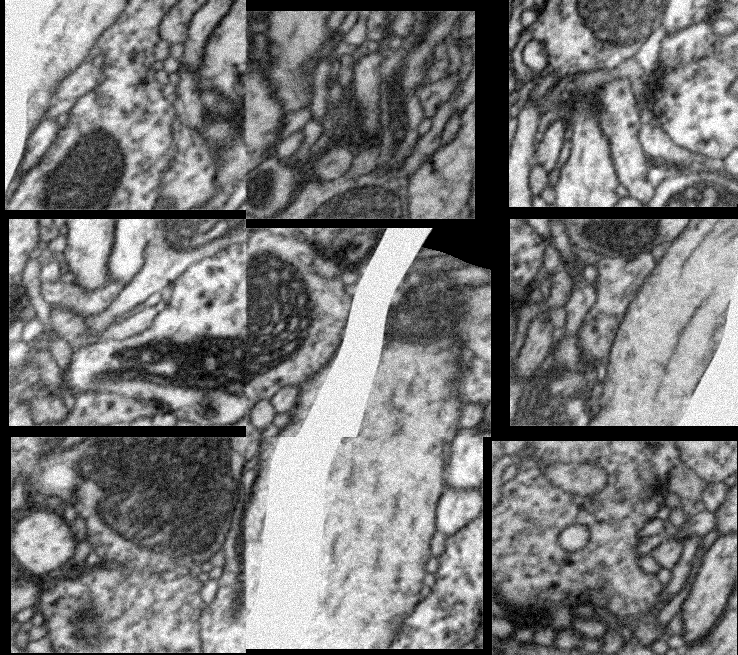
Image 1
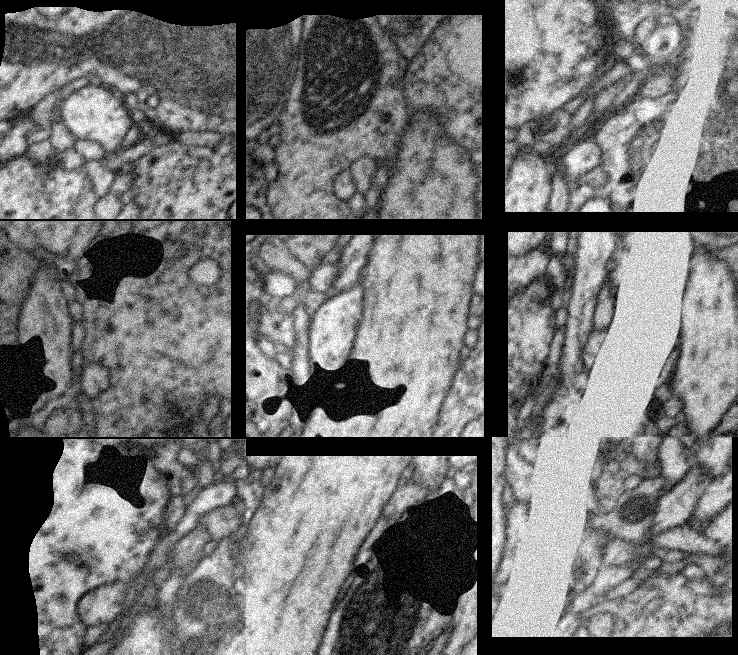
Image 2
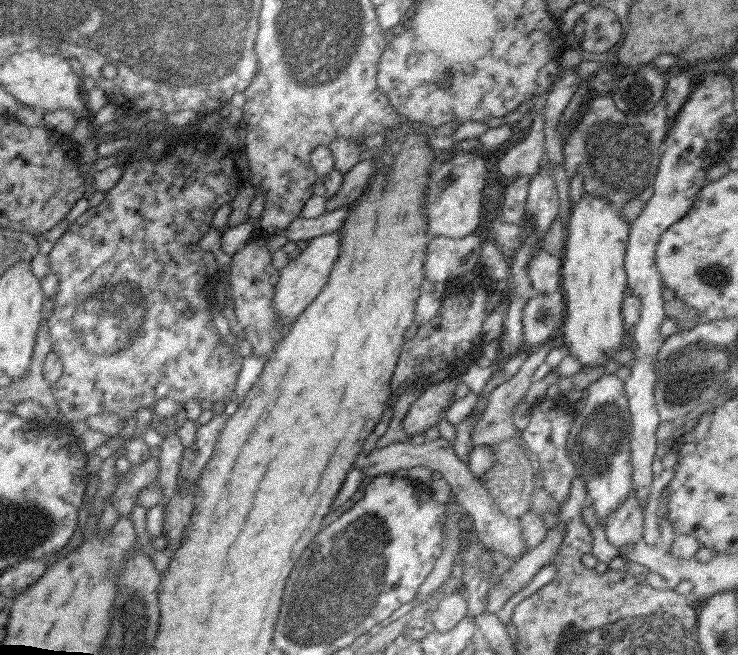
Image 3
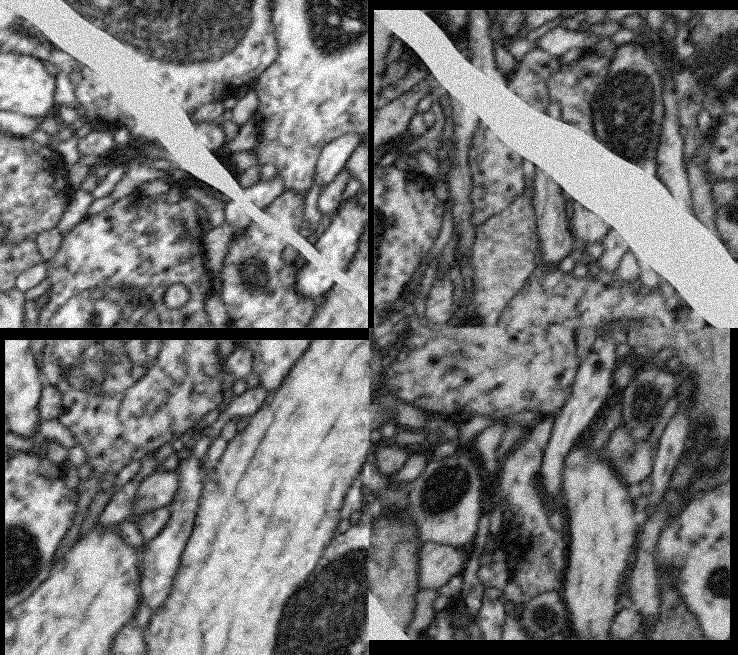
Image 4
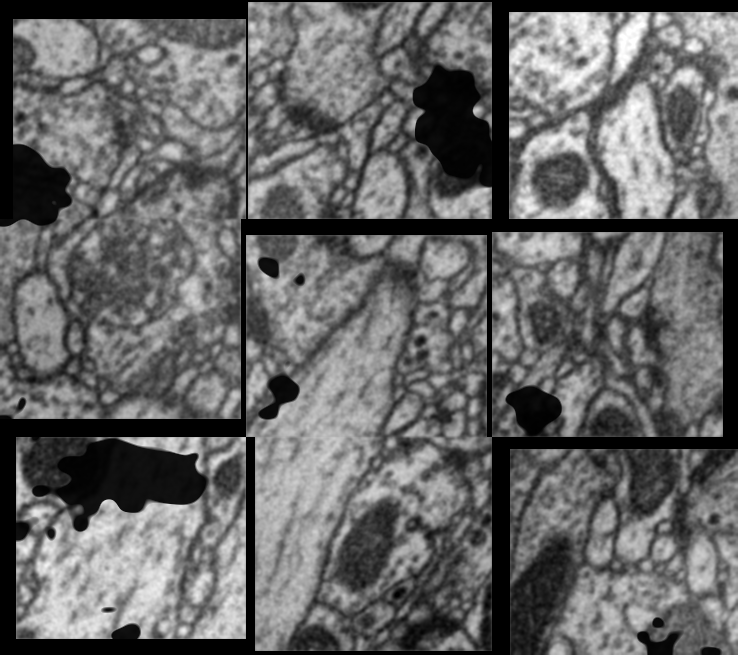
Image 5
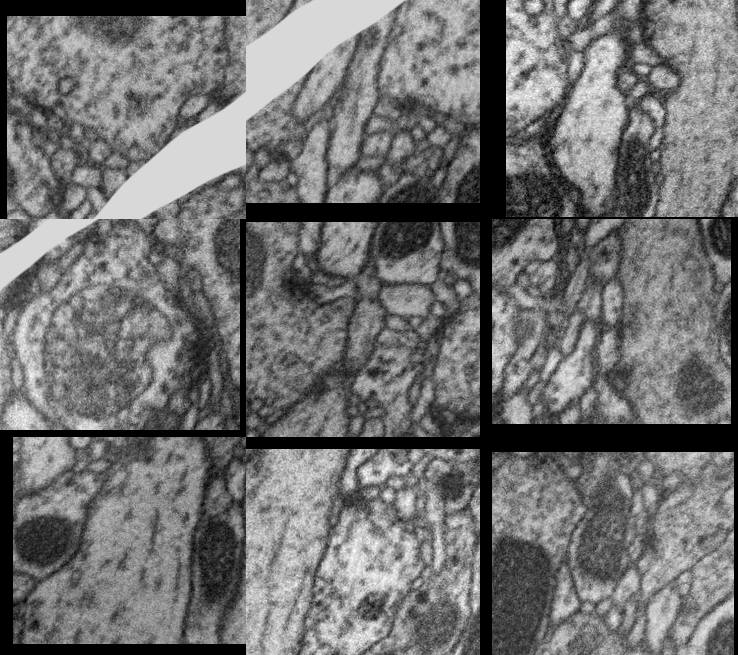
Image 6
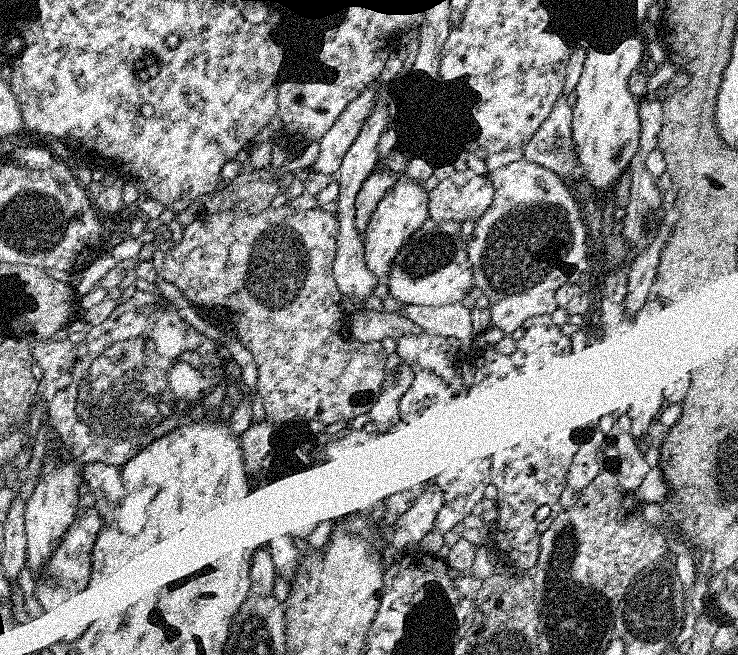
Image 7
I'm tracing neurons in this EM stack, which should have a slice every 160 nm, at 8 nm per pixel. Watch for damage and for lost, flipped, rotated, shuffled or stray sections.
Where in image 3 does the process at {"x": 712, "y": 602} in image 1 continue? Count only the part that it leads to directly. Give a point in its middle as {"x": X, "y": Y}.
{"x": 301, "y": 281}

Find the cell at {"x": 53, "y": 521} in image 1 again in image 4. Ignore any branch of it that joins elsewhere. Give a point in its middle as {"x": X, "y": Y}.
{"x": 9, "y": 82}

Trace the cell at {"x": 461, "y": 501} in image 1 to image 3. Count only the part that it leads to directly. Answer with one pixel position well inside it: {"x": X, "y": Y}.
{"x": 447, "y": 258}

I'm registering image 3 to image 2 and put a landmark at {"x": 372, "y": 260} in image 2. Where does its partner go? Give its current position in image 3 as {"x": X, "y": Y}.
{"x": 332, "y": 227}

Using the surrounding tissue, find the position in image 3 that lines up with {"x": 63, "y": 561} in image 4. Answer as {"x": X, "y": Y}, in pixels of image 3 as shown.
{"x": 85, "y": 518}

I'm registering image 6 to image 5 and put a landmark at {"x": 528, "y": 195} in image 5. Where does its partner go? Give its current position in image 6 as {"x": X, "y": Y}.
{"x": 463, "y": 231}

